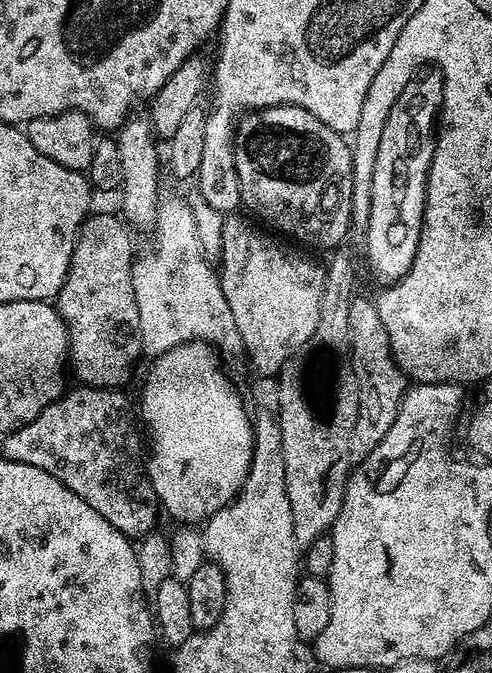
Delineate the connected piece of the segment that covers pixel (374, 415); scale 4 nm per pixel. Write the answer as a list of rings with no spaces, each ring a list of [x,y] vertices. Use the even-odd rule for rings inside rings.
[[[363,294],[353,296],[350,302],[350,352],[360,360],[351,361],[352,372],[356,375],[356,385],[360,391],[360,409],[356,427],[352,429],[350,452],[353,457],[363,458],[372,455],[372,451],[386,438],[386,430],[394,426],[394,418],[400,409],[400,397],[406,391],[404,371],[392,359],[392,350],[388,347],[388,331],[382,326],[380,311],[376,309],[376,300],[367,300]]]

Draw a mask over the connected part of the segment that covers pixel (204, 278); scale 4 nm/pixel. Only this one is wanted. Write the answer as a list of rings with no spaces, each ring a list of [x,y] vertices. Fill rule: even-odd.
[[[176,196],[161,199],[154,225],[156,253],[132,266],[140,346],[152,358],[188,340],[207,341],[212,338],[208,336],[216,336],[227,328],[229,331],[232,324],[230,302],[226,302],[226,294],[222,294],[217,269],[204,256],[202,242],[198,242],[192,209],[191,203]]]

